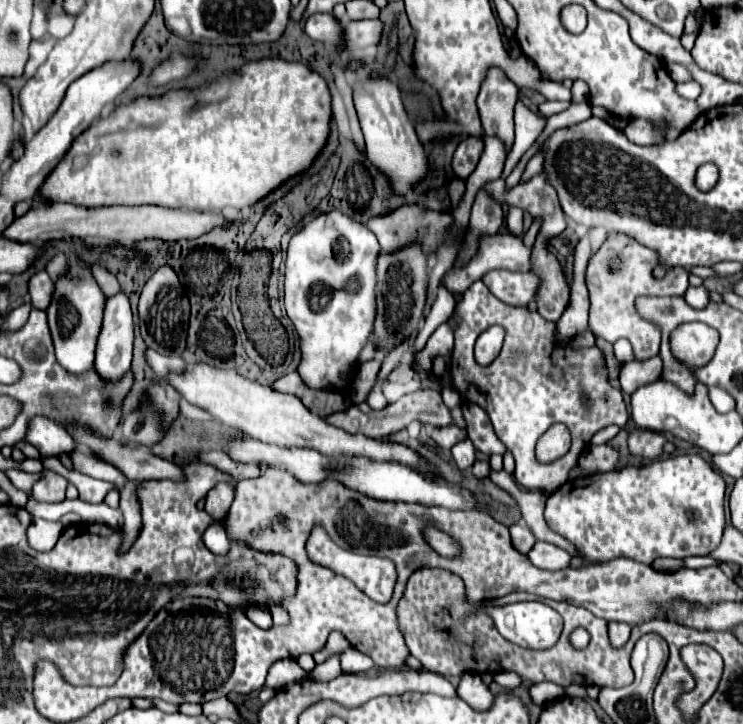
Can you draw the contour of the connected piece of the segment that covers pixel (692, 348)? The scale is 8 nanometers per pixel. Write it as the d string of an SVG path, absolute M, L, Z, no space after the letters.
M690 322L672 332L672 352L690 368L706 364L718 344L718 332L706 324Z

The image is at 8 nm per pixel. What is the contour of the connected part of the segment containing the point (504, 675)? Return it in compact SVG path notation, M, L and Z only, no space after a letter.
M496 672L494 682L498 682L506 690L514 690L516 686L520 686L520 676L514 672Z

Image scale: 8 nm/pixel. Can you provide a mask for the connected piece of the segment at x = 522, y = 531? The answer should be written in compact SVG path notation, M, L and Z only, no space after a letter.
M512 524L510 526L510 536L512 536L512 546L520 554L528 554L530 548L534 546L534 542L536 542L534 534L526 526L522 526L522 524Z

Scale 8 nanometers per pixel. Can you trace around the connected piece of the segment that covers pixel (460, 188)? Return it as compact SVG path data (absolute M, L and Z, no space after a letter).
M458 178L450 180L450 184L448 184L448 196L450 196L450 200L452 200L452 206L458 204L458 200L460 200L462 194L464 194L464 182L458 180Z

